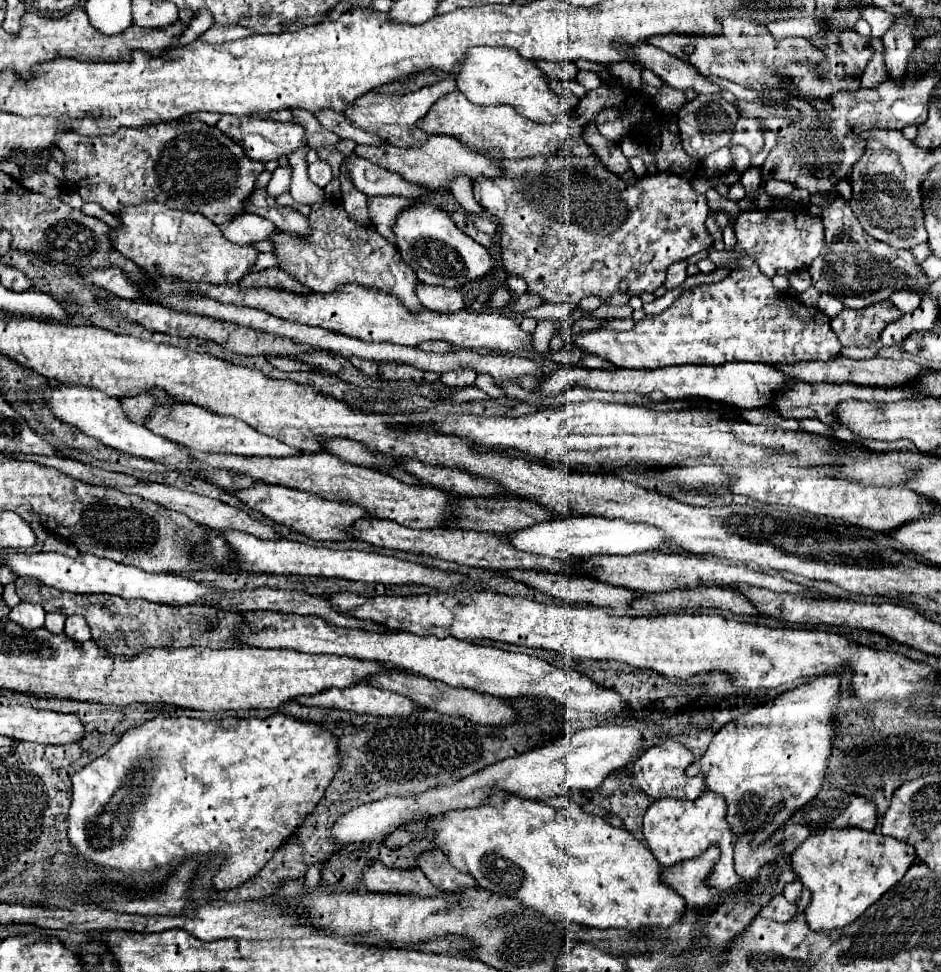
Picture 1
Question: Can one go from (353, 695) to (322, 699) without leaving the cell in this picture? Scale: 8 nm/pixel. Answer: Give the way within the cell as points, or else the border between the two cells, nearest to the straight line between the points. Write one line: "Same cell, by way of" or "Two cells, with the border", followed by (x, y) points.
Same cell, by way of (348, 698), (337, 698)

